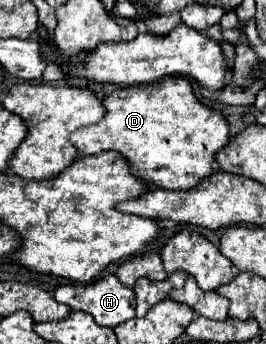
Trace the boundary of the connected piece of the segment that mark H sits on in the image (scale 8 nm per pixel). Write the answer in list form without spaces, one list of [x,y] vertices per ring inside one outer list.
[[[106,275],[92,283],[70,283],[62,285],[54,291],[54,299],[58,303],[68,305],[74,311],[84,311],[94,317],[94,321],[102,327],[116,327],[132,317],[136,317],[136,295],[130,287],[122,285],[116,275]]]

